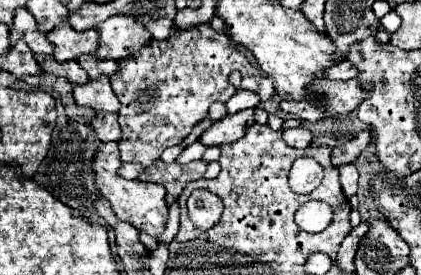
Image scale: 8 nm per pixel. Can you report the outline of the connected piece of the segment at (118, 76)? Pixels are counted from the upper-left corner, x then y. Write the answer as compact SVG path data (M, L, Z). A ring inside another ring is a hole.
M210 23L192 29L174 27L168 39L152 39L138 53L118 61L118 71L110 77L110 83L120 101L120 159L148 167L160 159L166 147L178 145L190 135L196 123L208 117L212 103L226 103L236 93L236 87L228 83L232 71L240 71L242 75L240 89L254 91L262 101L268 101L274 95L274 85L272 93L268 93L266 75L250 63L224 31L214 31Z

